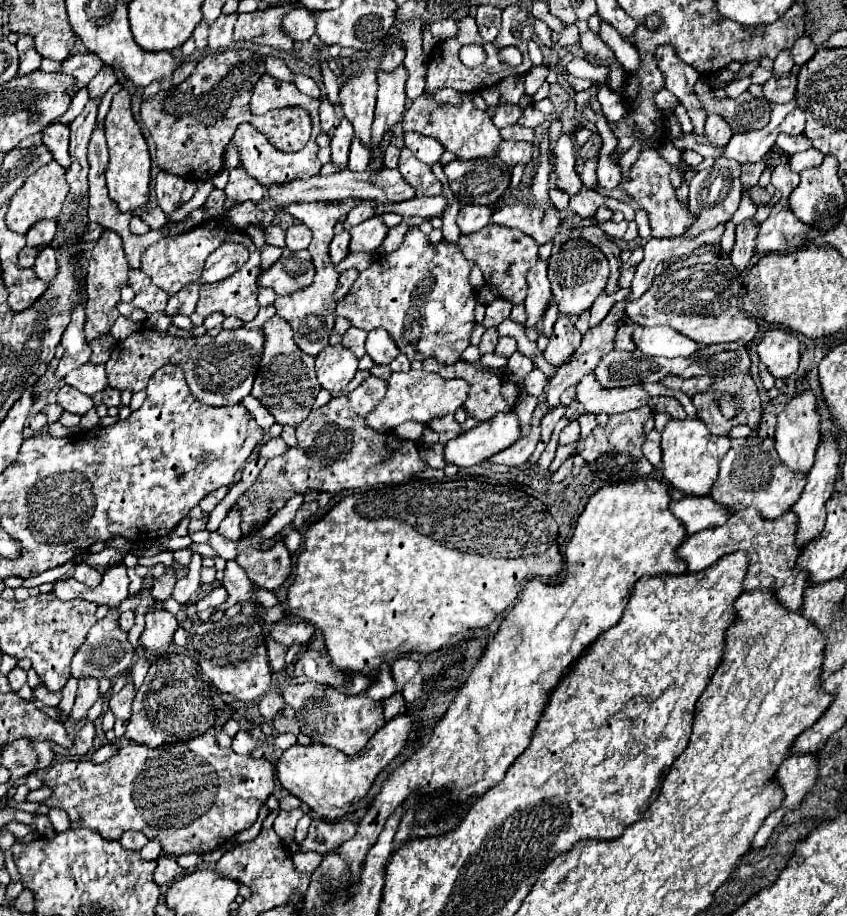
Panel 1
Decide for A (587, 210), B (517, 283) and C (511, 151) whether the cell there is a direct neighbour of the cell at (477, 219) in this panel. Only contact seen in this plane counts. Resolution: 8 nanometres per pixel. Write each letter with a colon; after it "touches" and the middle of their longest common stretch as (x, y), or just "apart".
A: apart
B: touches (477, 231)
C: apart

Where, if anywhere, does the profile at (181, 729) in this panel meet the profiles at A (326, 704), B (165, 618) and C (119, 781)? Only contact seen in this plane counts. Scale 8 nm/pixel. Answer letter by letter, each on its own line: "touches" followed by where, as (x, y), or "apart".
A: apart
B: touches (163, 653)
C: touches (168, 743)

